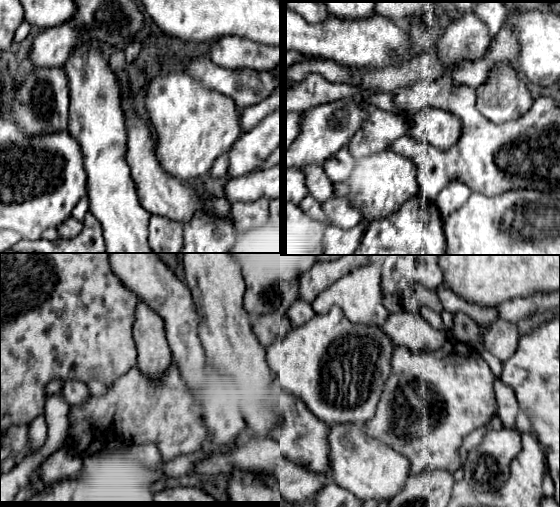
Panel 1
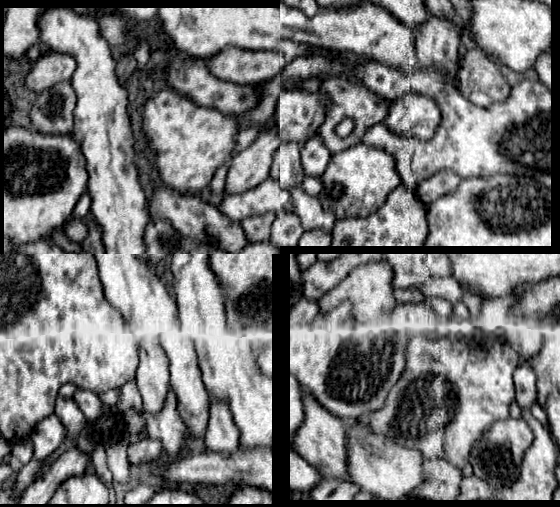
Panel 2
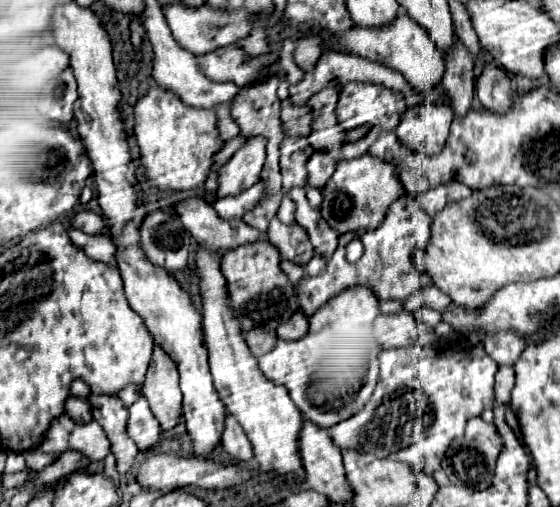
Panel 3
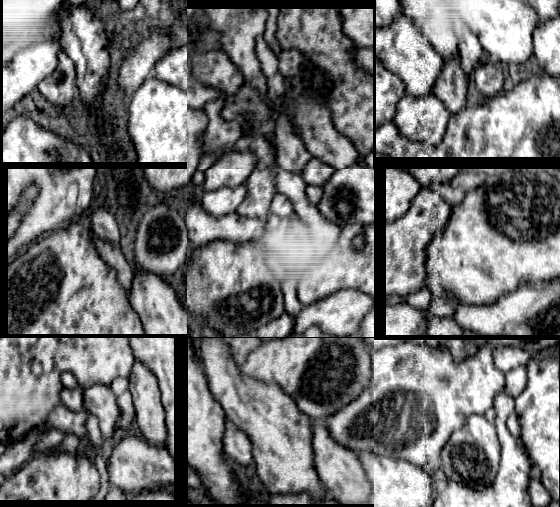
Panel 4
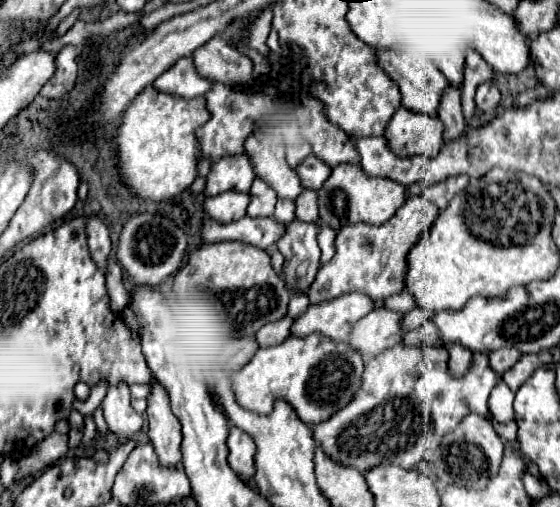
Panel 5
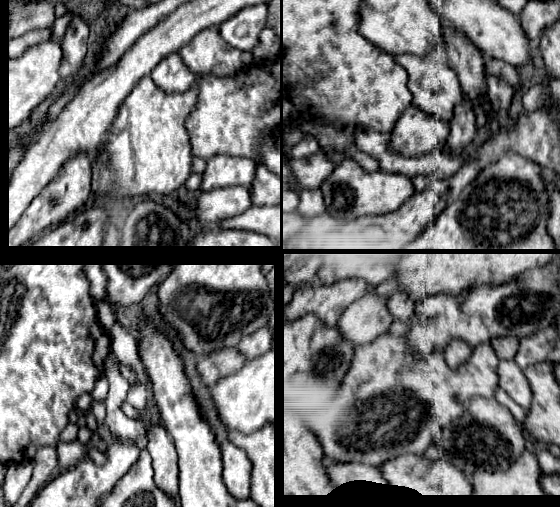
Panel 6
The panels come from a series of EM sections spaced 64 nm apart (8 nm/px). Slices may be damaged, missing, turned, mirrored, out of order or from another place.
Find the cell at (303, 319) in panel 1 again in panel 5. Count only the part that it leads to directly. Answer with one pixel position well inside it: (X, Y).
(276, 333)

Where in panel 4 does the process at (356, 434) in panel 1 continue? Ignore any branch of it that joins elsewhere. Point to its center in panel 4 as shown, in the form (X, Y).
(394, 485)

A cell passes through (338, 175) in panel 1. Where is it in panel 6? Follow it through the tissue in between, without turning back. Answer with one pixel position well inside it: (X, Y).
(312, 171)

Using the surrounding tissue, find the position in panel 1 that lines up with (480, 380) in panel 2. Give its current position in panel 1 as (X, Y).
(461, 391)

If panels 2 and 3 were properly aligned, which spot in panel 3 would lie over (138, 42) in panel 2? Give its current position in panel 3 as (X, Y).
(136, 38)

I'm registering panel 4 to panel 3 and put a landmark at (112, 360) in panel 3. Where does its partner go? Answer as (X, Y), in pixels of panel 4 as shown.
(96, 357)

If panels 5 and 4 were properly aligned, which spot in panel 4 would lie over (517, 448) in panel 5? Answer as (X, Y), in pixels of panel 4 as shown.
(514, 448)

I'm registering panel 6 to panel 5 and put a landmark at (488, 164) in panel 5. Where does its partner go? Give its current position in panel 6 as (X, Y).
(497, 159)

